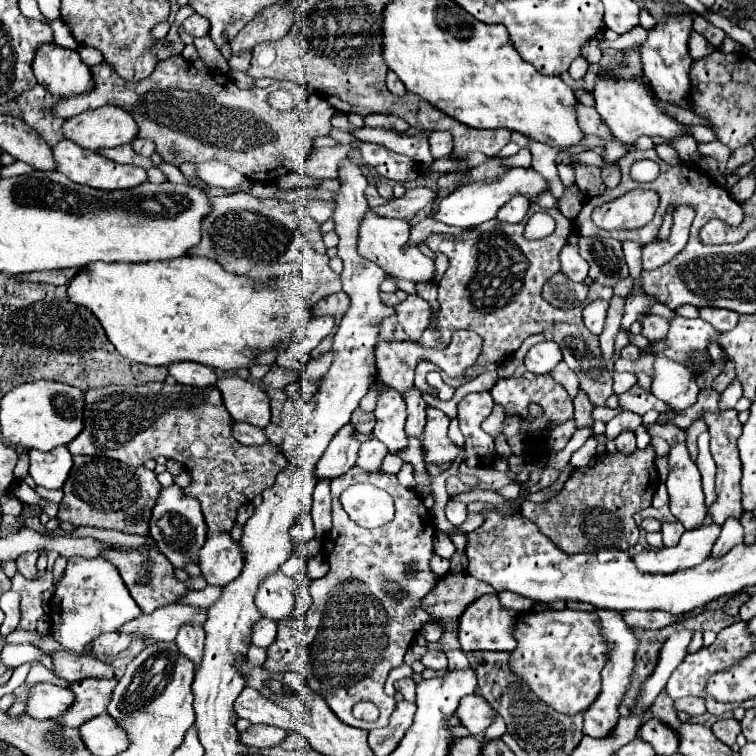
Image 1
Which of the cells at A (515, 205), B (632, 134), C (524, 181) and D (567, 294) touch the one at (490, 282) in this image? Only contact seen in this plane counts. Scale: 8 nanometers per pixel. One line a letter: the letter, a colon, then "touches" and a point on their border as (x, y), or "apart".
A: touches (509, 222)
B: apart
C: touches (481, 224)
D: touches (541, 291)

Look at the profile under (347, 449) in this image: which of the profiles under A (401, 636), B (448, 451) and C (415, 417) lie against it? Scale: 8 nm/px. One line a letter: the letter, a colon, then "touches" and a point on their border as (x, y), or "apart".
A: touches (344, 473)
B: apart
C: apart

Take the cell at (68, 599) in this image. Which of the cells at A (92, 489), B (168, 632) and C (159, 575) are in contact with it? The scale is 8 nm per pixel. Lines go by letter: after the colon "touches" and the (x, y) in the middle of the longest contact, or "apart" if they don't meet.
A: apart
B: touches (130, 620)
C: touches (123, 581)

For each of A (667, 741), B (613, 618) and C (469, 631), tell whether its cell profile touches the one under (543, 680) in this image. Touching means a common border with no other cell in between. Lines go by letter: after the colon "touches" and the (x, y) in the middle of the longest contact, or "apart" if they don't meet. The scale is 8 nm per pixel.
A: apart
B: touches (606, 661)
C: touches (513, 632)

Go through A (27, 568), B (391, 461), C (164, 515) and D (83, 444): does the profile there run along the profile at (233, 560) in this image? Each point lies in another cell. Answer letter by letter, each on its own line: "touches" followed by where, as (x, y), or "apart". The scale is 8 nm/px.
A: apart
B: apart
C: touches (201, 548)
D: touches (218, 532)

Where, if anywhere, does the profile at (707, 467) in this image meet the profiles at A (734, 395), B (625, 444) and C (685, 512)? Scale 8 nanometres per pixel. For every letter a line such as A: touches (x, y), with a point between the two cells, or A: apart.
A: apart
B: apart
C: touches (701, 484)

